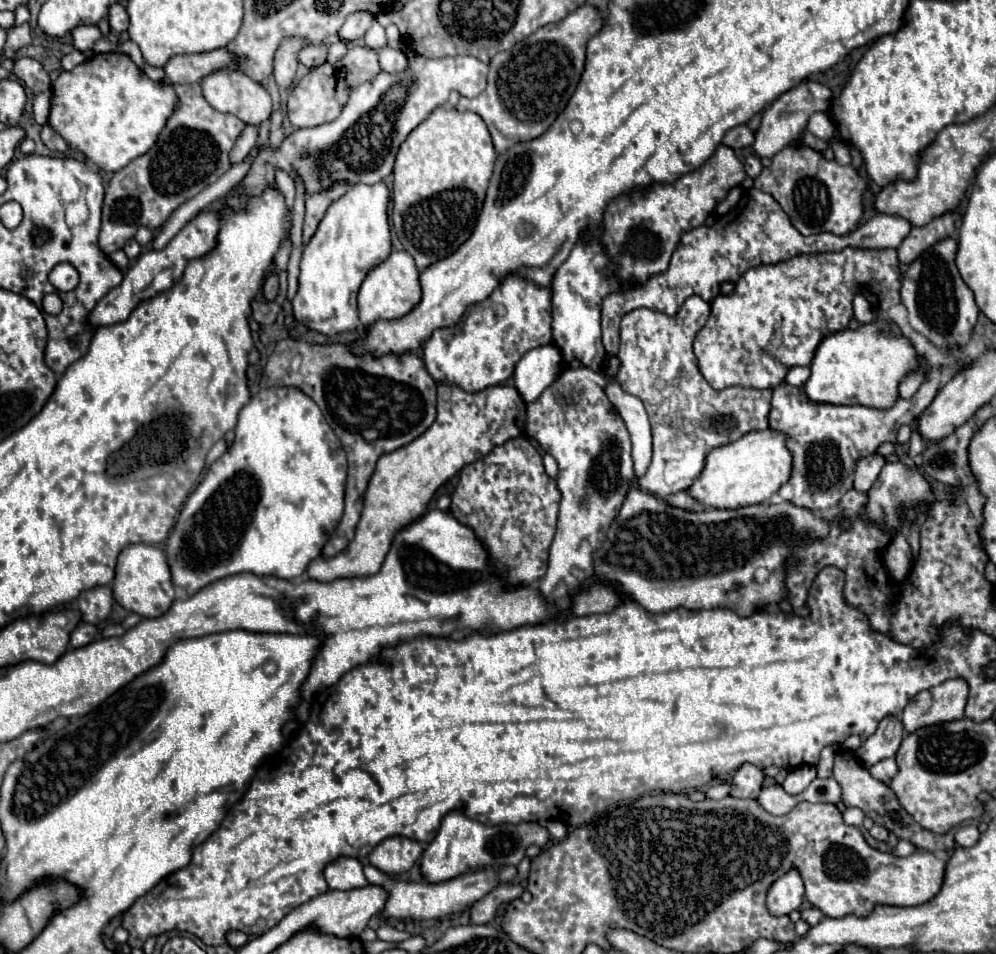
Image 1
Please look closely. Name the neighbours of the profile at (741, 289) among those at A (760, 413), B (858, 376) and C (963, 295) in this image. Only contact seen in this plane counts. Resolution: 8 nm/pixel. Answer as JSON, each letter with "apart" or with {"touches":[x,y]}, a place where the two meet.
{"A":{"touches":[703,375]},"B":{"touches":[821,340]},"C":{"touches":[900,286]}}

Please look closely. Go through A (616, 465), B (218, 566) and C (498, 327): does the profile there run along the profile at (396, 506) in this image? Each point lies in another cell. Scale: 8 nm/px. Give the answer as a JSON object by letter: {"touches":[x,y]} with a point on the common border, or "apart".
{"A":{"touches":[525,418]},"B":{"touches":[310,561]},"C":{"touches":[465,390]}}

